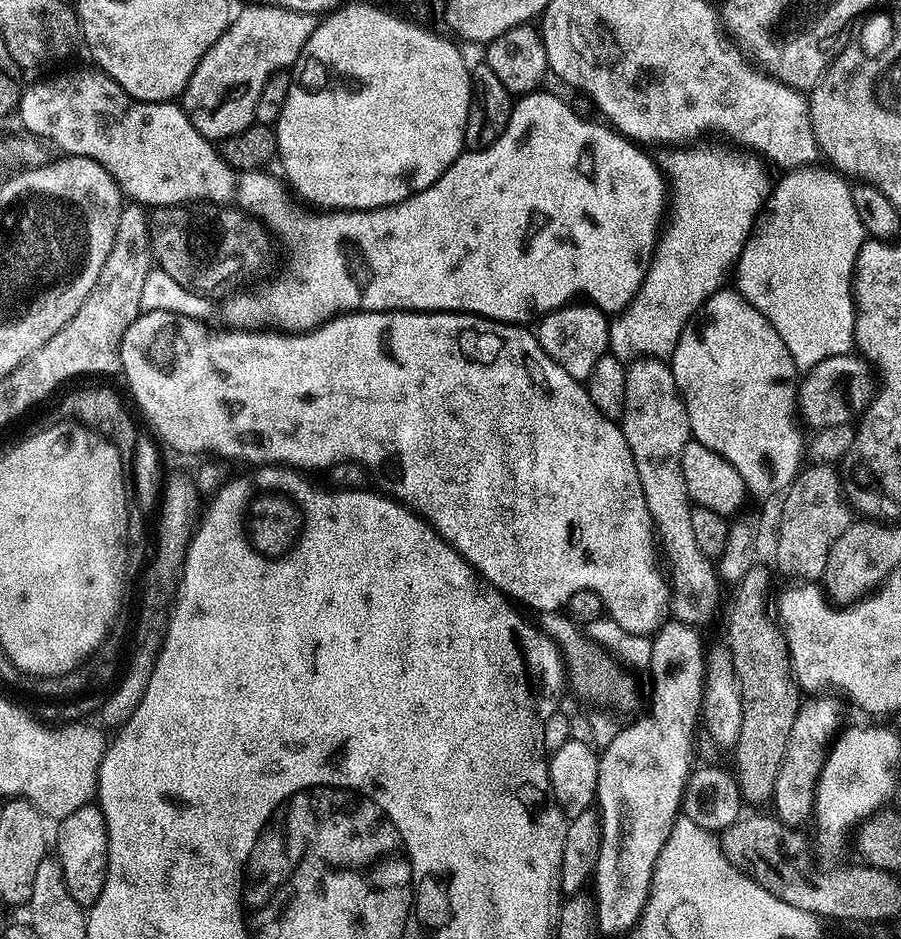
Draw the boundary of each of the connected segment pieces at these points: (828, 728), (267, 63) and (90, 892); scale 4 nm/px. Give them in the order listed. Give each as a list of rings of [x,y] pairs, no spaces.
[[[816,694],[811,698],[805,699],[803,703],[801,703],[800,709],[798,710],[798,718],[794,718],[794,727],[790,729],[790,738],[786,741],[786,754],[782,754],[782,766],[778,766],[778,778],[774,778],[774,790],[772,791],[772,799],[770,801],[771,807],[776,807],[774,809],[774,815],[776,819],[780,820],[783,824],[789,826],[800,826],[796,824],[800,824],[804,819],[811,817],[813,815],[814,809],[816,807],[816,783],[818,782],[818,778],[822,774],[822,770],[824,769],[824,763],[828,760],[828,750],[832,747],[838,733],[841,731],[842,723],[840,724],[840,719],[843,718],[844,712],[840,709],[840,704],[835,700],[835,695],[832,694]]]
[[[266,2],[252,4],[241,12],[239,9],[222,38],[206,50],[202,62],[198,62],[198,70],[194,70],[184,88],[182,107],[194,130],[207,140],[219,142],[250,127],[256,118],[262,86],[274,73],[291,69],[317,23],[313,13],[295,12]]]
[[[84,804],[74,814],[66,814],[55,825],[54,855],[62,866],[62,874],[66,878],[66,890],[70,890],[70,898],[87,910],[98,902],[98,894],[102,894],[102,886],[108,873],[108,827],[102,810],[95,804]]]

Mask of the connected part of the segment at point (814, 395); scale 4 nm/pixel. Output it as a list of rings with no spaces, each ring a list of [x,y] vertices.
[[[856,354],[826,358],[826,362],[818,362],[818,366],[803,373],[798,384],[798,412],[812,430],[852,424],[873,395],[874,374],[866,360]]]

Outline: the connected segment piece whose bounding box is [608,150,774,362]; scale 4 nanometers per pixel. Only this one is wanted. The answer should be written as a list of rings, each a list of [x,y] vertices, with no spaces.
[[[748,150],[724,152],[720,160],[712,160],[708,152],[676,152],[672,160],[662,164],[662,172],[670,189],[672,221],[663,225],[656,241],[656,250],[646,264],[644,281],[636,297],[608,326],[608,347],[611,355],[625,362],[641,356],[671,357],[684,328],[716,292],[725,287],[738,258],[748,241],[752,227],[760,217],[768,195],[772,192],[773,177],[768,177],[765,161]]]

